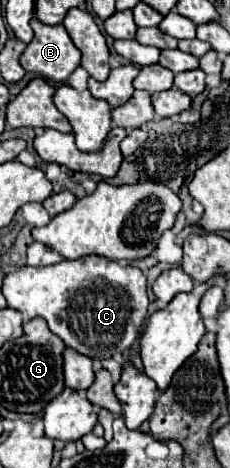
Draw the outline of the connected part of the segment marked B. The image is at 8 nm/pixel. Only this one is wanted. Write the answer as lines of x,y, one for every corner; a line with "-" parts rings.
33,18
31,28
35,32
35,38
21,54
21,66
27,72
35,72
47,80
65,82
79,66
81,52
75,48
61,24
49,26

